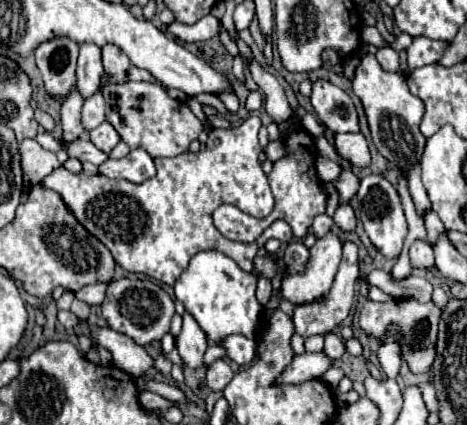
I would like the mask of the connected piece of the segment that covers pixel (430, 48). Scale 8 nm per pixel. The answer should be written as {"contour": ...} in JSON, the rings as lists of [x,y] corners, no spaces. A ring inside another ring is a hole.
{"contour":[[[414,37],[412,45],[406,49],[408,53],[408,73],[416,67],[424,67],[428,63],[436,63],[436,57],[442,57],[446,51],[446,41],[434,41],[428,37]]]}

